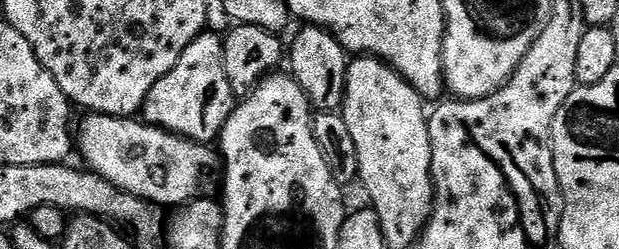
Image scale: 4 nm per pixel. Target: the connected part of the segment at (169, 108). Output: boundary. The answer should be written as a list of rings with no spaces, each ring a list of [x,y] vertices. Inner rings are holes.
[[[204,30],[185,46],[185,54],[181,54],[177,66],[149,90],[141,116],[153,127],[164,128],[197,143],[214,145],[225,122],[229,122],[236,103],[237,97],[225,74],[222,39],[216,33]]]

